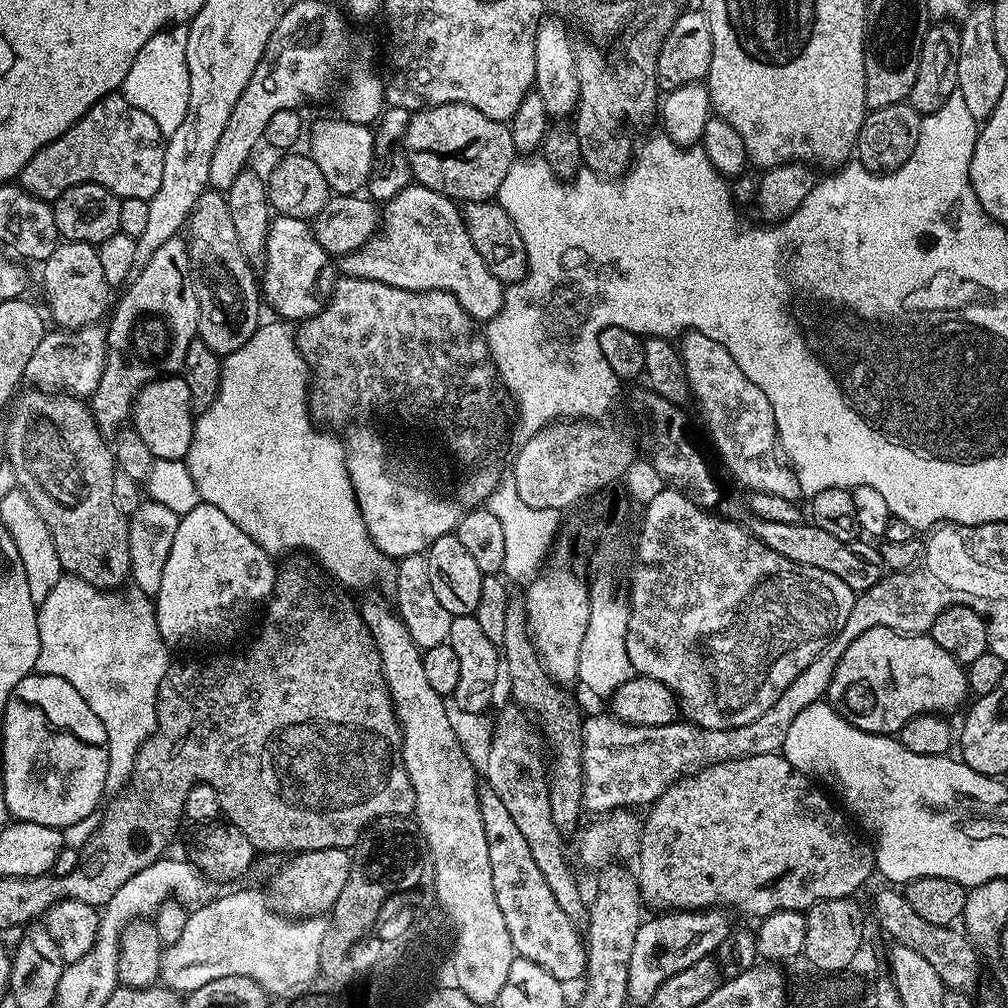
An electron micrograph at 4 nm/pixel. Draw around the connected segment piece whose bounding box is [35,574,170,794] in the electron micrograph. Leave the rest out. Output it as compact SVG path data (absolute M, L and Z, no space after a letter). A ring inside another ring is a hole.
M64 574L58 582L54 582L54 590L46 594L46 598L36 610L40 653L35 671L41 676L66 678L66 682L70 682L70 686L74 686L74 690L82 694L86 706L90 706L90 710L98 714L106 730L108 743L106 789L112 794L119 793L131 780L134 758L142 742L152 737L152 732L156 728L158 686L170 667L170 659L168 660L170 648L164 643L162 634L158 630L153 597L135 586L129 588L129 592L123 596L123 591L96 588L78 576Z

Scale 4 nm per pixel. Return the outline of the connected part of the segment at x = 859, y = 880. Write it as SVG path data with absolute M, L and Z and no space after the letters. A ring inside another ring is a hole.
M780 752L754 754L737 760L723 760L717 764L710 764L693 771L691 774L681 776L676 783L671 784L650 805L650 809L647 811L649 812L648 820L646 816L642 824L642 837L638 853L638 861L640 860L638 879L641 897L648 904L649 902L652 903L656 910L691 910L694 908L719 907L725 910L733 910L732 908L737 908L738 911L745 912L748 916L756 916L755 918L763 918L772 912L781 912L782 910L804 912L823 900L855 897L857 895L856 891L871 876L874 876L876 858L873 845L867 839L864 841L848 825L849 817L839 807L836 809L819 790L821 791L809 777L799 772L794 766L790 766L790 762Z

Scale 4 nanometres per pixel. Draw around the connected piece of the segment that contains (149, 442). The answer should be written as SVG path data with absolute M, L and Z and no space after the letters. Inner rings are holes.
M183 375L162 376L159 380L147 384L136 396L136 401L132 403L130 424L146 442L147 449L156 460L184 460L190 450L191 440L194 438L196 421L190 402L190 386L186 386Z

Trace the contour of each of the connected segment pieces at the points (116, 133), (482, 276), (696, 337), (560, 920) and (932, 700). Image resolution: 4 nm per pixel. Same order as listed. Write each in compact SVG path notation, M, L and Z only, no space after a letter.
M123 94L104 96L78 123L72 124L66 134L42 146L42 150L38 150L34 158L30 158L26 166L22 166L18 183L39 200L49 202L55 202L63 192L70 190L70 186L79 184L97 184L121 198L142 198L149 201L154 194L158 194L158 186L162 186L165 143L166 138L158 130L158 122L154 122L154 118L146 114L146 110L138 110L136 104L126 102Z
M415 182L383 205L382 223L376 235L357 252L339 257L338 264L341 277L377 280L415 292L442 290L454 294L477 322L493 320L504 305L505 285L490 274L490 266L474 250L457 201Z
M689 330L683 333L679 340L680 366L684 377L688 380L688 391L694 400L696 396L697 402L700 403L700 412L708 423L712 444L716 447L717 454L724 459L725 466L732 471L733 478L738 483L745 484L748 490L769 492L778 494L782 498L799 501L802 493L798 478L791 467L778 455L778 437L770 398L766 398L766 394L762 394L762 390L758 390L758 386L754 386L754 382L750 382L746 374L742 374L738 362L734 362L728 351L718 346L718 342L714 342L714 338L706 338L706 334Z
M490 787L480 788L482 826L486 826L486 838L490 850L490 870L494 878L494 894L502 916L506 918L516 955L530 962L538 962L554 978L562 982L576 980L588 970L588 945L581 929L558 906L554 894L546 884L546 878L538 870L538 863L530 852L530 846L514 824L510 811L498 794Z
M871 628L866 630L866 634L862 634L858 638L854 638L854 642L850 642L850 646L846 651L840 654L840 661L832 675L832 681L828 687L827 699L830 701L833 708L836 709L840 715L845 716L852 725L860 728L864 732L877 732L879 736L887 736L889 734L899 733L900 727L906 722L910 722L910 718L920 716L923 712L934 712L937 714L949 714L964 699L969 699L970 693L968 691L968 673L965 665L959 664L957 660L950 654L946 654L946 650L942 650L942 646L938 646L938 642L934 642L931 635L928 634L905 634L896 631L895 628Z

